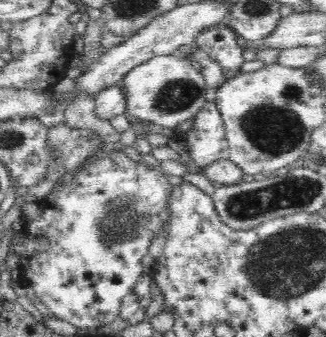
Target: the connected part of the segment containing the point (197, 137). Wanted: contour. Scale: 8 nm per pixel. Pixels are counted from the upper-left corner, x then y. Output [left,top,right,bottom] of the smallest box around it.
[185,102,230,168]

